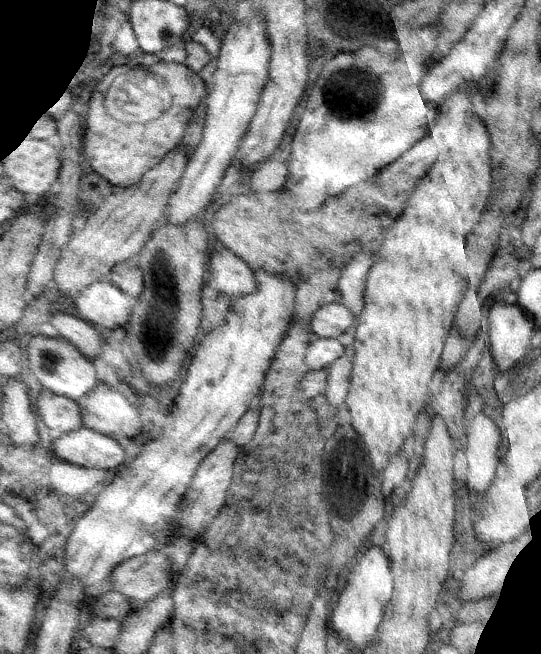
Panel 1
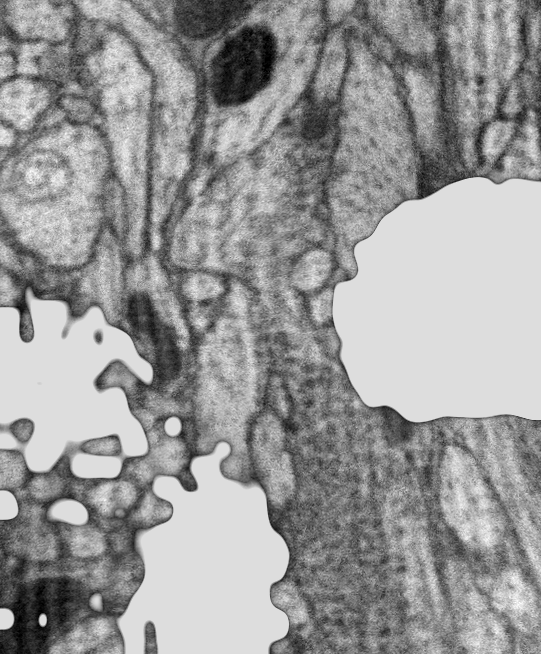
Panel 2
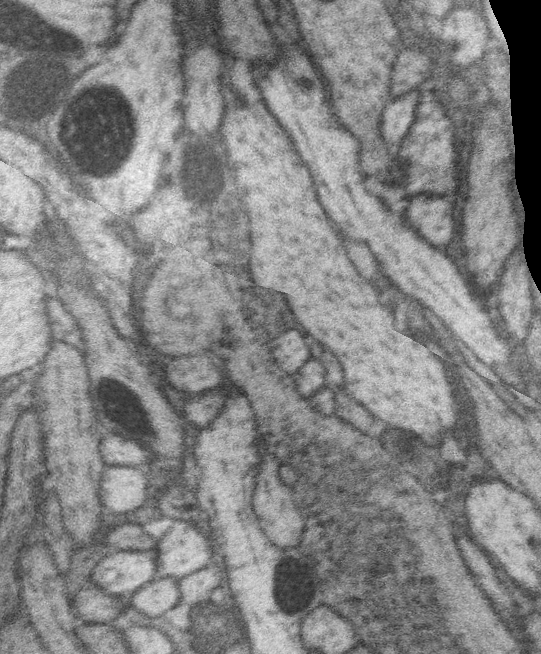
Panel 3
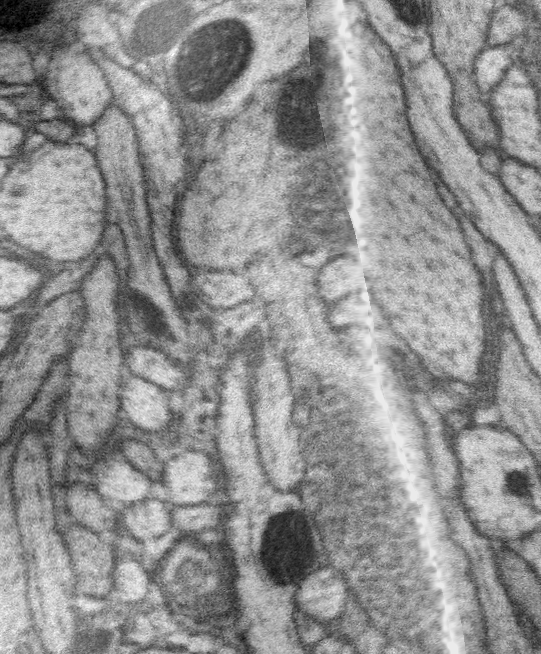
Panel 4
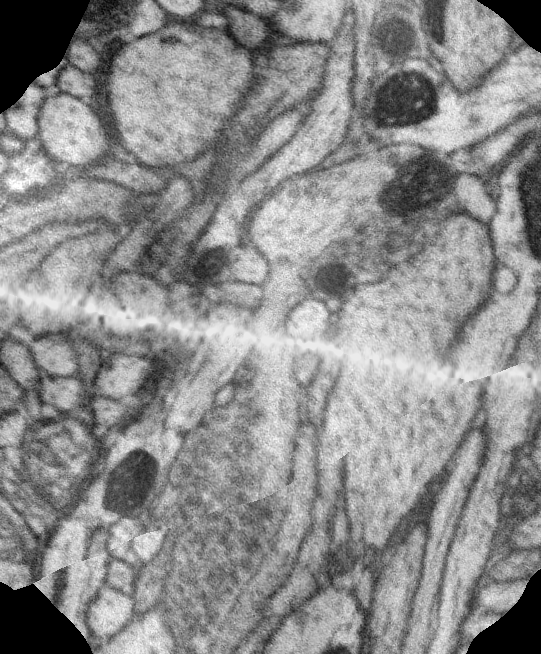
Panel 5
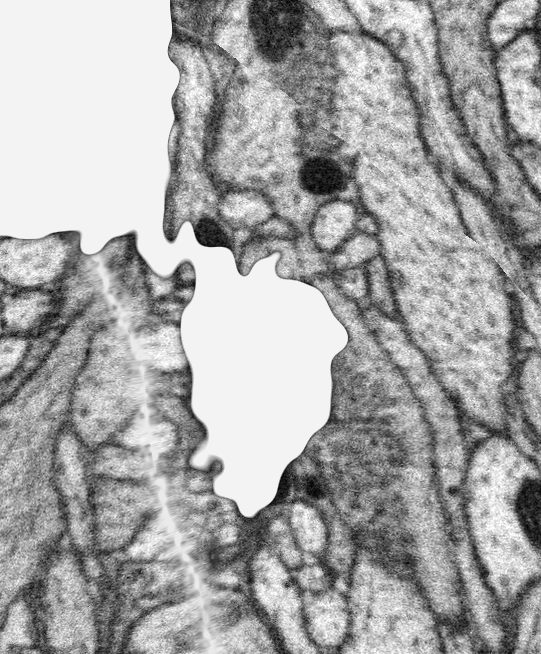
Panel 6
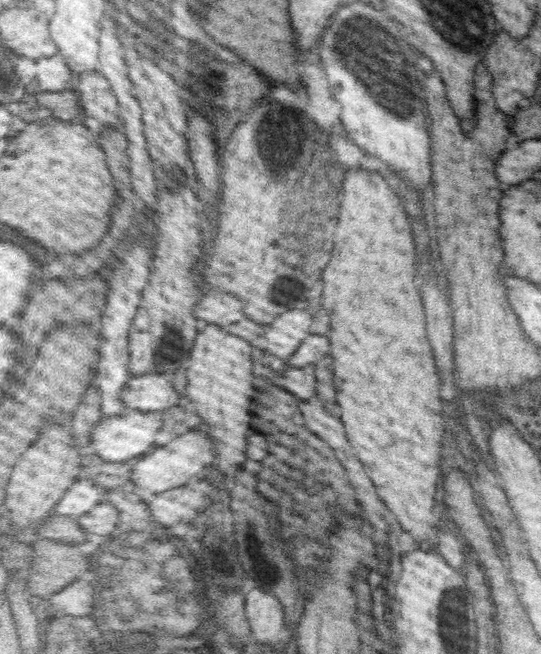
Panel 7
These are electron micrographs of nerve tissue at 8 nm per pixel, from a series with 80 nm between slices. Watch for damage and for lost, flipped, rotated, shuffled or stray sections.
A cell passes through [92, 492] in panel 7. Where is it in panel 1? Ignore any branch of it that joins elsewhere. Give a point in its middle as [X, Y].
[62, 369]

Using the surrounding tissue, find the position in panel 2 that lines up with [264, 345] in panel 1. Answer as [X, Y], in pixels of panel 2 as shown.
[255, 328]

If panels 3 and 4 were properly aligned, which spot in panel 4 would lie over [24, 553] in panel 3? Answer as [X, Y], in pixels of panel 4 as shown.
[18, 415]

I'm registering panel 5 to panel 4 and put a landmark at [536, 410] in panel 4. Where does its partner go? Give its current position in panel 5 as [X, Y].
[401, 596]

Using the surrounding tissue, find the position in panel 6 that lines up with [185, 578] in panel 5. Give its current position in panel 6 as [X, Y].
[363, 535]

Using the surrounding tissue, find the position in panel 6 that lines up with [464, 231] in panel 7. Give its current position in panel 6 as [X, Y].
[471, 99]

